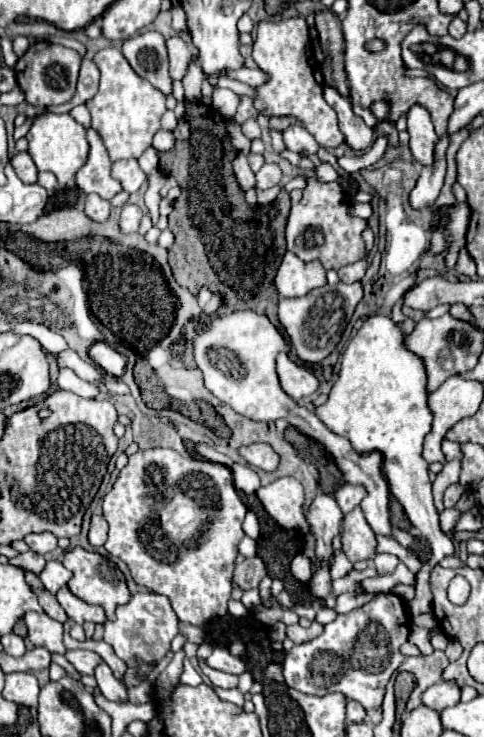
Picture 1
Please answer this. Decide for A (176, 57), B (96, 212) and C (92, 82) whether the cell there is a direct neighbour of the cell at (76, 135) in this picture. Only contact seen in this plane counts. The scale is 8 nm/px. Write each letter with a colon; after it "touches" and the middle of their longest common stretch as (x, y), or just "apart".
A: apart
B: apart
C: touches (56, 113)

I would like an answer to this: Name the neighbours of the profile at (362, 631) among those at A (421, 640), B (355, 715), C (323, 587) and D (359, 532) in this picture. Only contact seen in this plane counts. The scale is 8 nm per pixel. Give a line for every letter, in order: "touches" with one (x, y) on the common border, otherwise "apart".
A: touches (409, 632)
B: touches (361, 705)
C: apart
D: apart

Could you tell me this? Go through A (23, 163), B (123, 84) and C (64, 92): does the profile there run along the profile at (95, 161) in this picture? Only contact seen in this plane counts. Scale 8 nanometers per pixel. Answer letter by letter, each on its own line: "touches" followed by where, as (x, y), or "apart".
A: apart
B: touches (102, 142)
C: apart

